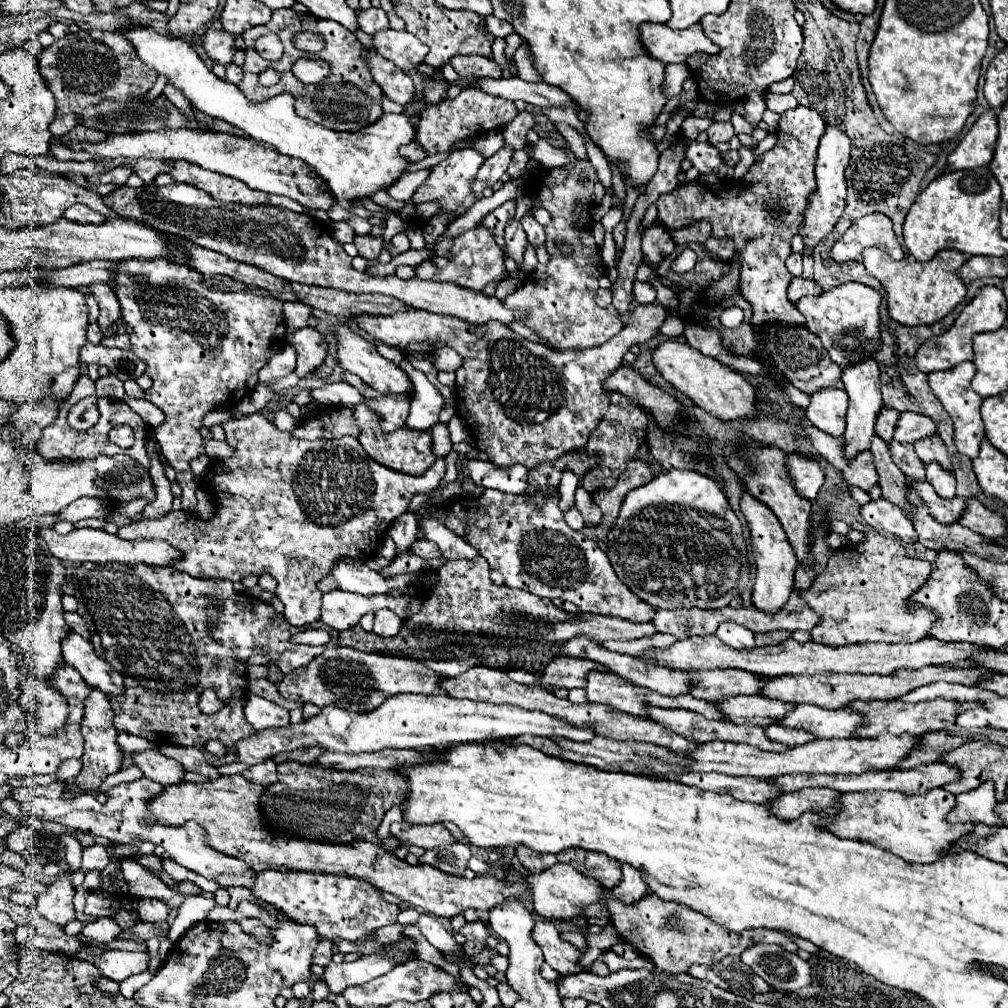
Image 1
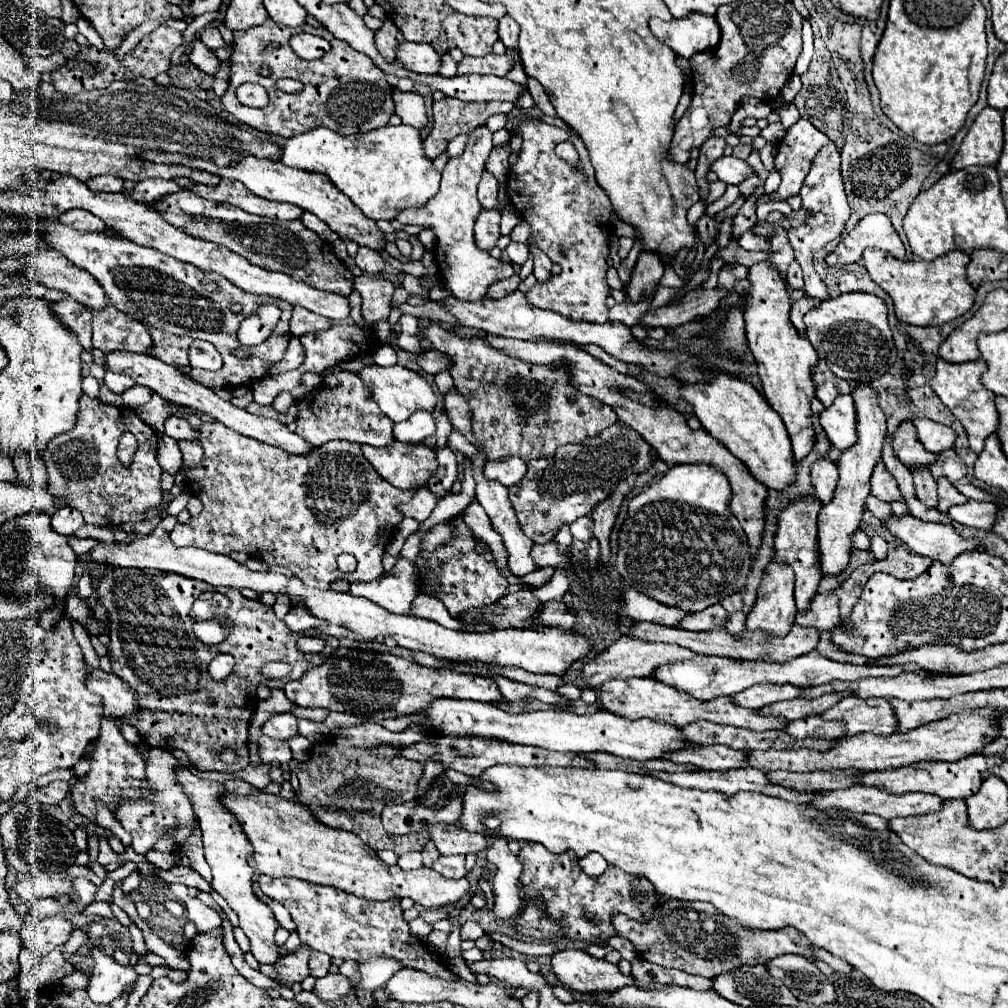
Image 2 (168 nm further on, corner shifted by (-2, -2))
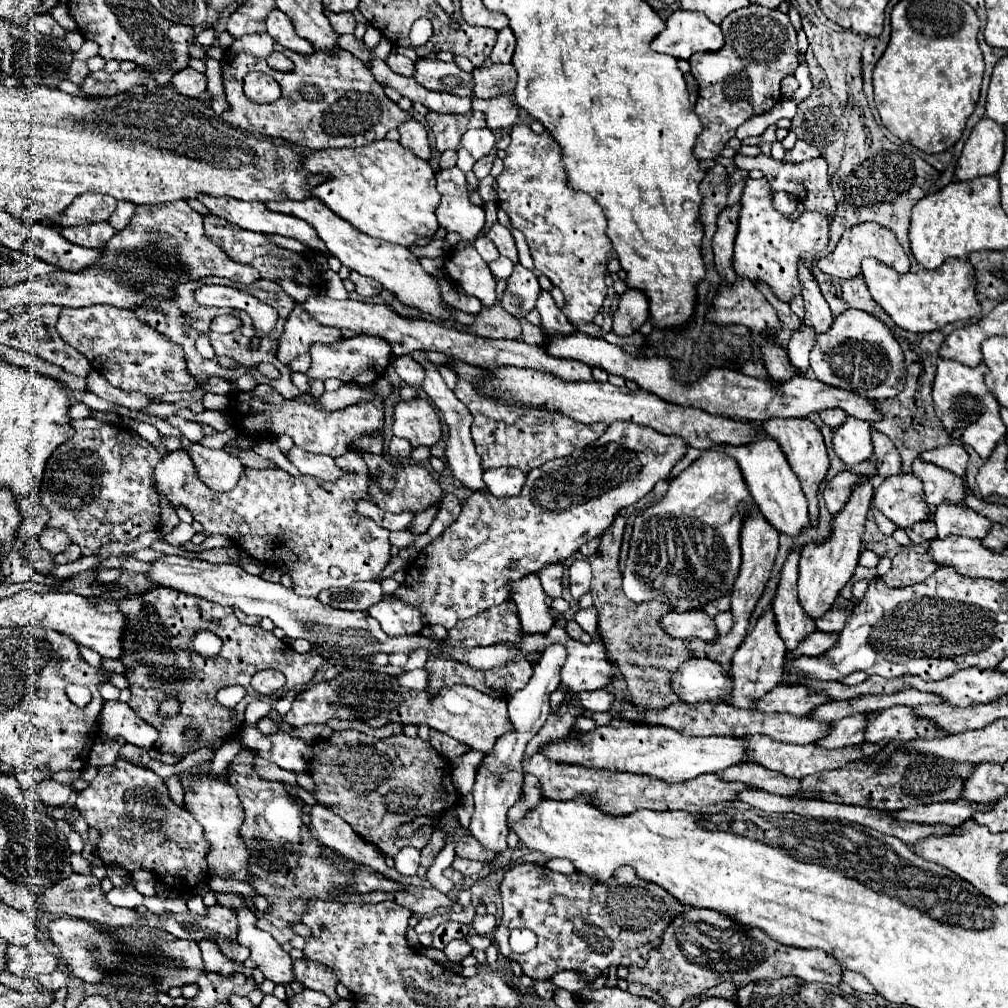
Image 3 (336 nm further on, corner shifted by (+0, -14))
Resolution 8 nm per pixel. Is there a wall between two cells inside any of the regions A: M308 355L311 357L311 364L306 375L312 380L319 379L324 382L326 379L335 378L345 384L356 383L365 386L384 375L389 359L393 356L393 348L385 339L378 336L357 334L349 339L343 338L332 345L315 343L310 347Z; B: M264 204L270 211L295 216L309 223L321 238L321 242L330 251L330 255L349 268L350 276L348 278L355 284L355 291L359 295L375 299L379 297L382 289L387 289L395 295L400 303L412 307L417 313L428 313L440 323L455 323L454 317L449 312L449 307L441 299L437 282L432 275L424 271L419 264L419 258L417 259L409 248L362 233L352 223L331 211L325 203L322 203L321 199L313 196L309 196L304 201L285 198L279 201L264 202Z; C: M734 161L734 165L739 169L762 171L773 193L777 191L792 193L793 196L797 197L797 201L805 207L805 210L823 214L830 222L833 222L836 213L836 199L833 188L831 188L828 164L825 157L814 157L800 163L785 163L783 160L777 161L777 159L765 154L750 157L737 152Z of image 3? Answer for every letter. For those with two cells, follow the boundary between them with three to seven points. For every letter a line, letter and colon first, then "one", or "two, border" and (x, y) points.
A: one
B: two, border (350, 270), (356, 270), (364, 276), (371, 276), (384, 288)
C: one

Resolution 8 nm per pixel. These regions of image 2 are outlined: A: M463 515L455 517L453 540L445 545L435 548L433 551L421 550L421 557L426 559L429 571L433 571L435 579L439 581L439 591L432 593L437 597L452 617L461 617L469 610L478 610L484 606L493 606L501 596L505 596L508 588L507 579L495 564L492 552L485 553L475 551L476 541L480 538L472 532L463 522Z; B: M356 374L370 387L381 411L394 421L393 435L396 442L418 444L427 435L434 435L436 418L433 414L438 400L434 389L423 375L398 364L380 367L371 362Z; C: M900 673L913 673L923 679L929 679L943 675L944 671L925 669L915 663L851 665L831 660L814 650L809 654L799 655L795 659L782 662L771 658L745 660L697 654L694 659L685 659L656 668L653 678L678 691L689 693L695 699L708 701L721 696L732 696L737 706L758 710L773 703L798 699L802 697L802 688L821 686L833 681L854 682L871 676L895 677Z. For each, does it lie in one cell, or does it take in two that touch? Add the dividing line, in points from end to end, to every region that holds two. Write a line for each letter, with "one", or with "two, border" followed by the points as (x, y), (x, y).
A: one
B: two, border (433, 413), (423, 409), (417, 410), (409, 418), (394, 423)
C: two, border (801, 688), (789, 683), (761, 682), (752, 684), (731, 695)

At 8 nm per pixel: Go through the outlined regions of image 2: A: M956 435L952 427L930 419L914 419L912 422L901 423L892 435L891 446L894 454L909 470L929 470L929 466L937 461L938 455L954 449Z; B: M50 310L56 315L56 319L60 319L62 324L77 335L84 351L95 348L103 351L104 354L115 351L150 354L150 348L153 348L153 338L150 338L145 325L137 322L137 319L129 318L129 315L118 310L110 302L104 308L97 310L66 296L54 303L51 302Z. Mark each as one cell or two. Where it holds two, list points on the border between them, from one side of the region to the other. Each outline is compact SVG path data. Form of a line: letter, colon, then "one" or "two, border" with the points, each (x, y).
A: two, border (912, 422), (916, 429), (918, 441), (937, 456)
B: two, border (86, 306), (86, 311), (91, 316), (90, 328), (93, 347)

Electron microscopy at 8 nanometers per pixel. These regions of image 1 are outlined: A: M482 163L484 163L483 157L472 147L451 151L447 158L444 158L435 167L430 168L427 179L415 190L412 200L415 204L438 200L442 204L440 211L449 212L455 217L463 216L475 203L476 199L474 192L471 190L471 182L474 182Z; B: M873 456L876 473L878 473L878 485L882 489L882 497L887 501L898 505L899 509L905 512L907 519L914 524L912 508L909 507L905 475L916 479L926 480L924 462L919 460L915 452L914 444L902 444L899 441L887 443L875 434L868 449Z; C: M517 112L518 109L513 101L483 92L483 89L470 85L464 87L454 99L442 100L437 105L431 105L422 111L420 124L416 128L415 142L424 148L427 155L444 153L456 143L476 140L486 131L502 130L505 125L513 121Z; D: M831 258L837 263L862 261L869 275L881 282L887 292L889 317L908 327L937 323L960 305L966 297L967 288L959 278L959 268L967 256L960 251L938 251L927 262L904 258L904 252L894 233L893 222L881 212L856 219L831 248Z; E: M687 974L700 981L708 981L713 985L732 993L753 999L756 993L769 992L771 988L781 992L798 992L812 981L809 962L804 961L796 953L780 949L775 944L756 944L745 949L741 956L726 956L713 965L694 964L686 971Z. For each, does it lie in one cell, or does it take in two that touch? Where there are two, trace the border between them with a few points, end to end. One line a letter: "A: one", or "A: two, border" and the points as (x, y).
A: one
B: two, border (888, 443), (890, 458), (904, 475)
C: one
D: two, border (904, 258), (895, 259), (884, 250), (875, 246), (869, 246), (861, 252), (861, 260)
E: two, border (740, 956), (740, 960), (771, 987)

